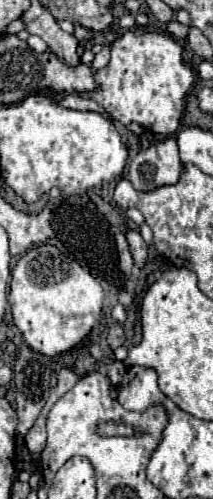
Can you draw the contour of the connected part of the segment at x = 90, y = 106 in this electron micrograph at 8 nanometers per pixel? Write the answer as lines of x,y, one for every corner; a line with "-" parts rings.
69,93
69,95
65,95
65,99
61,101
61,105
67,107
67,109
77,109
77,111
95,111
95,113
107,115
105,109
103,109
99,103
95,103
93,99
85,99
85,97
81,97
81,93

